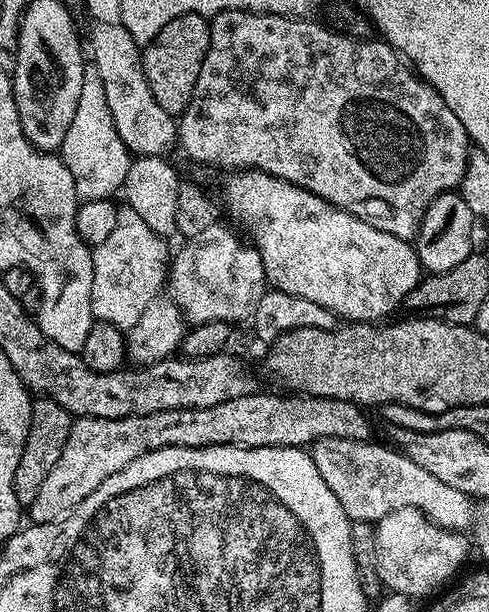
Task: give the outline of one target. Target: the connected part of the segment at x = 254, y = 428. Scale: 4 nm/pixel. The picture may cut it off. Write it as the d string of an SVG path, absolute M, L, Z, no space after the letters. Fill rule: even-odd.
M252 391L249 395L200 409L157 411L144 417L101 419L81 417L72 420L69 439L61 451L61 459L45 475L37 499L29 507L30 520L37 525L60 525L109 475L117 475L121 467L133 463L141 455L163 447L209 447L210 445L243 445L253 447L307 447L322 437L340 437L354 441L371 441L371 421L360 406L348 401L280 395Z

